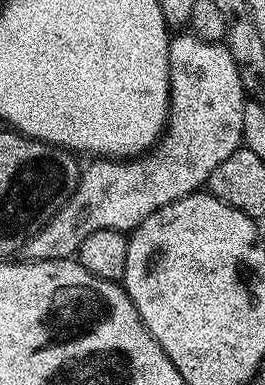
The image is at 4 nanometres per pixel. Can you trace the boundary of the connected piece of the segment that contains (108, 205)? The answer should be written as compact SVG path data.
M193 34L186 36L176 35L169 41L168 47L168 63L170 64L170 96L172 104L170 107L170 121L166 127L166 133L161 137L160 141L152 147L151 151L141 154L138 158L130 158L127 160L92 160L89 166L83 167L80 182L76 185L76 191L66 200L64 207L58 211L48 223L38 231L30 240L26 240L22 254L27 261L41 262L42 260L58 260L59 258L72 258L79 251L82 240L86 240L86 236L91 236L93 232L99 230L122 230L131 232L135 230L138 224L142 224L142 220L146 220L146 216L150 216L154 212L158 212L158 208L166 208L166 204L174 204L174 200L182 200L187 194L197 193L207 183L208 178L214 172L214 168L218 168L218 164L222 164L222 160L226 160L226 156L230 156L235 150L241 149L244 137L242 136L242 108L246 101L245 88L243 86L242 76L240 74L240 66L236 65L232 54L230 54L227 45L223 43L206 42Z

